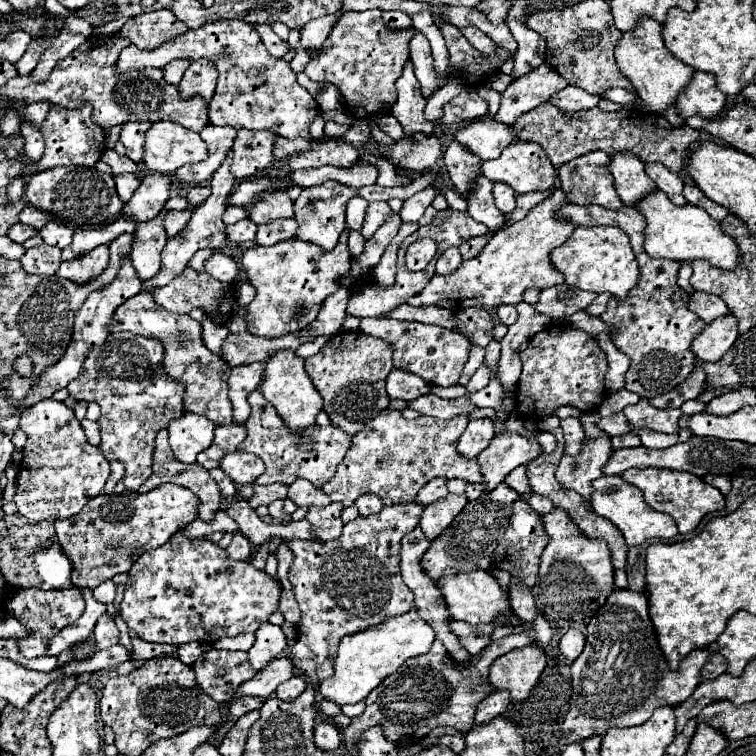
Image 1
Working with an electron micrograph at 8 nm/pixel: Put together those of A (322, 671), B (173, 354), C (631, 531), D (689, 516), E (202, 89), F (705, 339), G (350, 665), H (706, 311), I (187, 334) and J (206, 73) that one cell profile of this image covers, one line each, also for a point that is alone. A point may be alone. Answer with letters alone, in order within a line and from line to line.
A
B I
C
D
E J
F
G
H

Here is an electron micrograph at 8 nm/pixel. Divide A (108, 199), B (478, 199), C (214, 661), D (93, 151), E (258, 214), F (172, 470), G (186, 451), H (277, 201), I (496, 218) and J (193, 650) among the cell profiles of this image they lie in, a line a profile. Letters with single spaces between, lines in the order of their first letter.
A
B I
C
D
E H
F
G
J

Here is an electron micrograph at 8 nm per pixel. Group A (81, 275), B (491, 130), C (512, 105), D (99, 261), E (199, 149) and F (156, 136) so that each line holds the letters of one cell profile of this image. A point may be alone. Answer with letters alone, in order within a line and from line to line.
A D
B
C
E F

